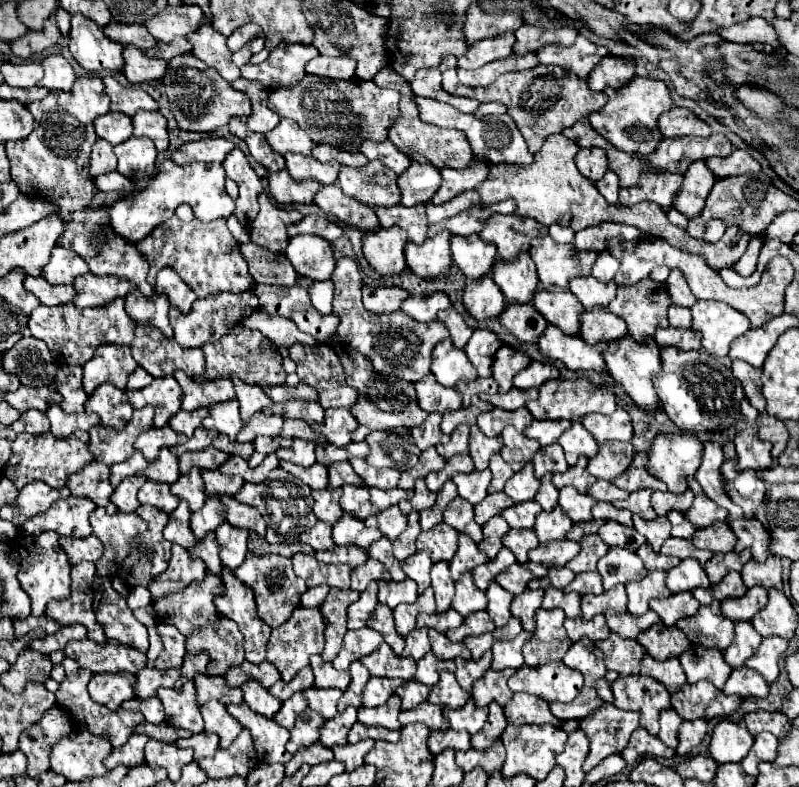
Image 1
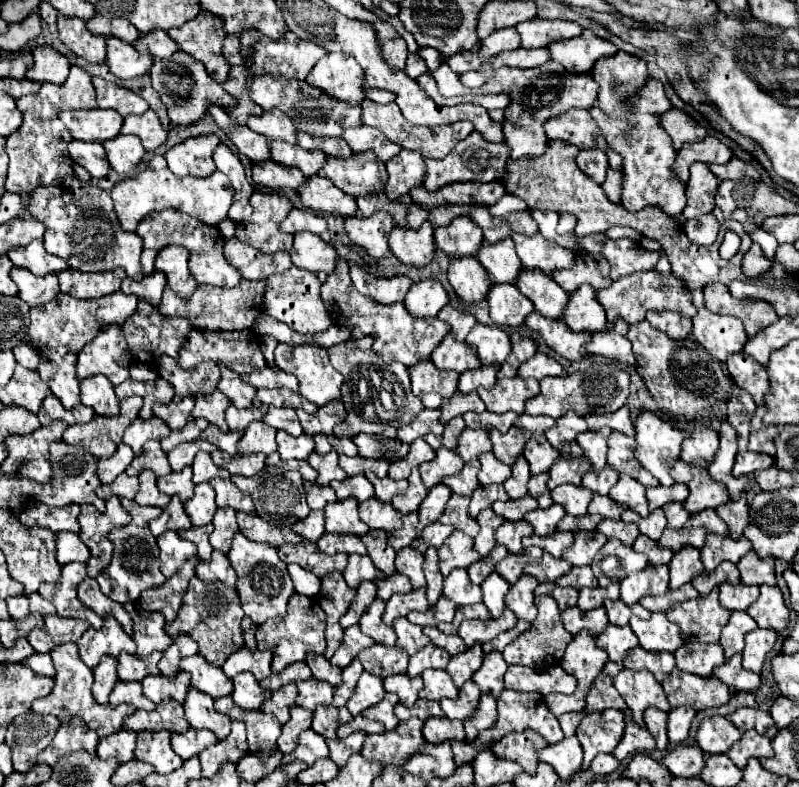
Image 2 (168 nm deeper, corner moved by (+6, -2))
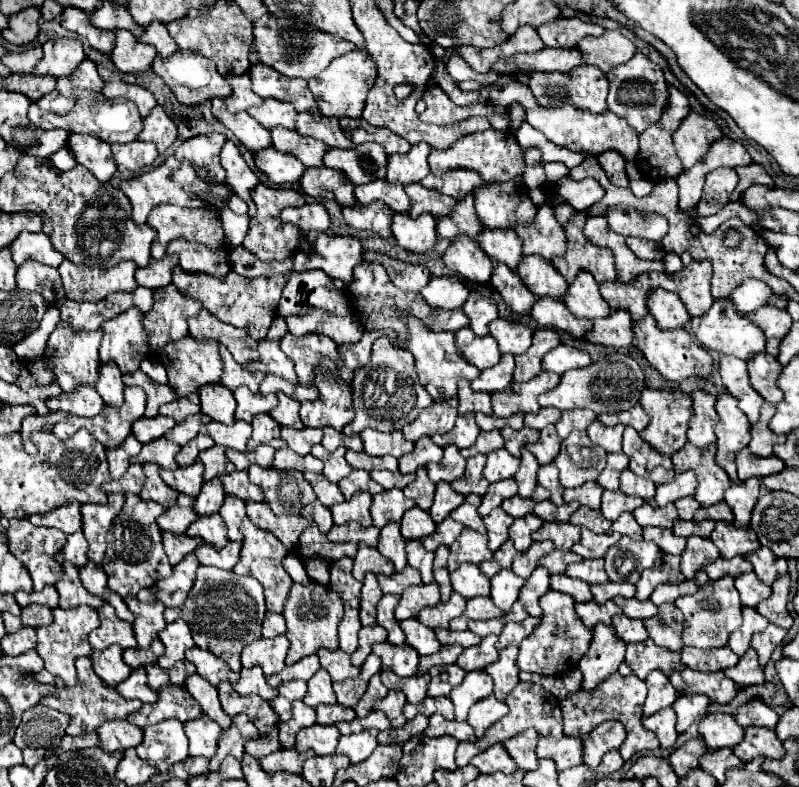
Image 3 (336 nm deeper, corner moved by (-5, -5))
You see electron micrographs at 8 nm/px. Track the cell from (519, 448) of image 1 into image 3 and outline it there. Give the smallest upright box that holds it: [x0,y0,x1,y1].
[502,428,538,456]

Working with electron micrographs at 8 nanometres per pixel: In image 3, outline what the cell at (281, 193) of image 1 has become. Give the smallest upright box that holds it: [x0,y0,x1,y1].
[254,146,306,186]

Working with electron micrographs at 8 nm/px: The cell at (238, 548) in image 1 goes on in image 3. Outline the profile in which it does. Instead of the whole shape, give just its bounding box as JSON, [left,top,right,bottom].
[218,496,246,540]

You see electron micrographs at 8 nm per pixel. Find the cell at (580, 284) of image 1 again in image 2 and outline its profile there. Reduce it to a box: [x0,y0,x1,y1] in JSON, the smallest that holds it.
[553,253,609,295]

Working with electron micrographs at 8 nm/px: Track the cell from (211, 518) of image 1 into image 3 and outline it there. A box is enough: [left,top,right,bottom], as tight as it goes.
[194,478,224,514]

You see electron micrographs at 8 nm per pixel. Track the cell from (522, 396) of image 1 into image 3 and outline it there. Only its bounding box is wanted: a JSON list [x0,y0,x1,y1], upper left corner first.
[492,372,560,418]

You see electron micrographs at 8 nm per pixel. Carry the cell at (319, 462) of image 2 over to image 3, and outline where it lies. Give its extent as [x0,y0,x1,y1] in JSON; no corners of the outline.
[312,444,352,482]

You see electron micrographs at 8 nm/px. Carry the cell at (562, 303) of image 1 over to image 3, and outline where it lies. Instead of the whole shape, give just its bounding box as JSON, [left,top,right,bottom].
[518,254,568,298]

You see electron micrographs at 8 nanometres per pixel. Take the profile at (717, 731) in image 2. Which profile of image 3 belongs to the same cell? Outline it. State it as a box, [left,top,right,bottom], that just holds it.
[698,712,744,750]

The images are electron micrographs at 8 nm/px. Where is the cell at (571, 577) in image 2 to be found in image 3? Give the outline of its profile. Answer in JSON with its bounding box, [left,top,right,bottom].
[566,558,608,584]

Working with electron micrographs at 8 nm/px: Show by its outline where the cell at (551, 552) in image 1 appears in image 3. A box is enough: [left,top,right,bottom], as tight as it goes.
[532,522,580,550]

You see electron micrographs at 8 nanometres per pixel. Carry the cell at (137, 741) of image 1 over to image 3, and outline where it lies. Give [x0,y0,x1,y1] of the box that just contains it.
[96,720,142,752]

